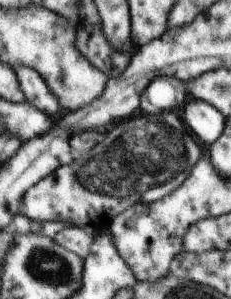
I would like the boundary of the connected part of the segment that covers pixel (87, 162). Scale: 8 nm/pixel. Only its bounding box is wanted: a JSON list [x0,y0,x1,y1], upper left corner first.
[18,112,201,259]

